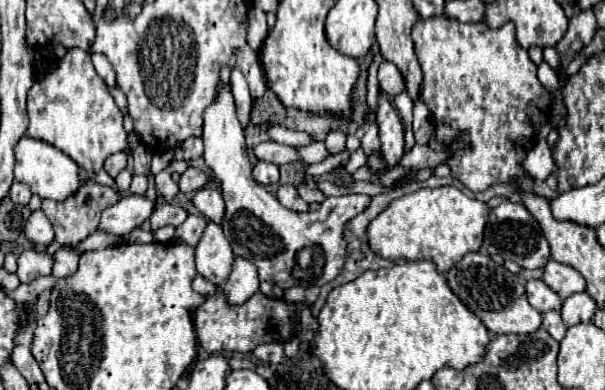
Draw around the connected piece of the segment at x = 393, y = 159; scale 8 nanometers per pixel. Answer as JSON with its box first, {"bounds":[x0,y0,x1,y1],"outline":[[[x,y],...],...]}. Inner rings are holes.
{"bounds":[376,93,406,169],"outline":[[[380,93],[378,97],[378,111],[376,121],[380,127],[380,143],[382,143],[382,155],[388,165],[388,169],[394,169],[400,165],[400,159],[406,155],[406,141],[404,141],[404,125],[394,109],[394,105]]]}

